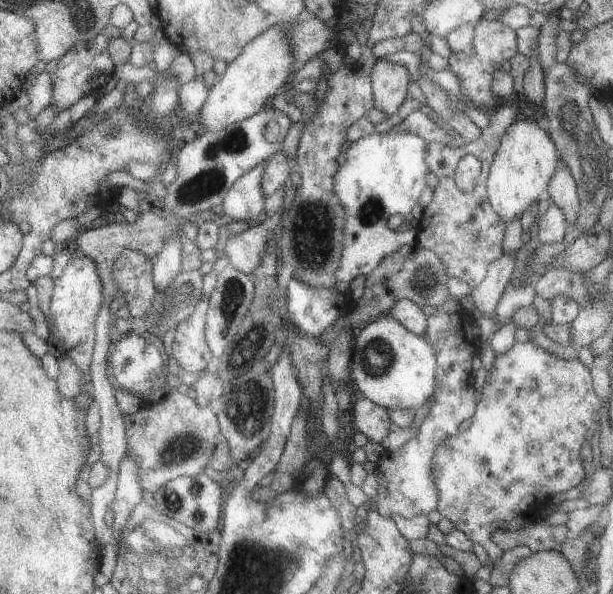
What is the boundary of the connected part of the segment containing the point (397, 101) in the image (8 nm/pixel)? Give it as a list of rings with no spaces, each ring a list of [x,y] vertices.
[[[383,57],[375,61],[369,79],[375,109],[381,109],[387,117],[391,117],[397,111],[397,107],[401,107],[403,99],[407,99],[407,69],[403,65],[385,61]]]

